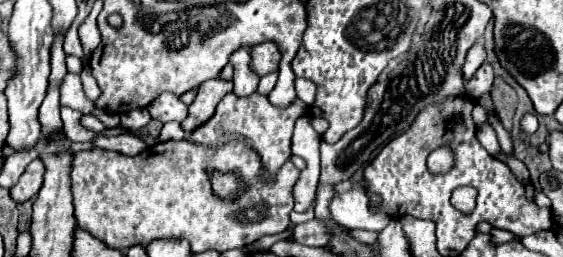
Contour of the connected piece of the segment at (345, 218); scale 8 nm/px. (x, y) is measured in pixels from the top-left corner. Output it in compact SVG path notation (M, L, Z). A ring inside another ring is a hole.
M352 181L352 189L336 195L330 211L336 215L340 225L346 225L350 229L366 229L366 231L382 231L388 223L390 217L384 213L372 213L368 209L368 197L362 191L364 187L356 181Z

